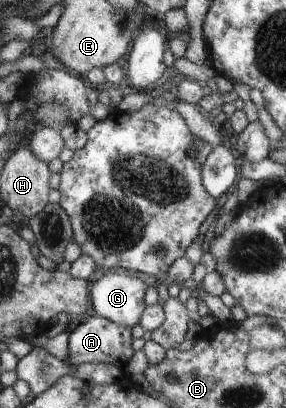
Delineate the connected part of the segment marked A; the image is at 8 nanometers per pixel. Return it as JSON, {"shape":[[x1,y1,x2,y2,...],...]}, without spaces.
{"shape":[[90,316,89,319,79,322,76,328,69,332,68,356,63,363,71,363,71,365,86,363,113,364,119,369,125,370,135,354,132,346,132,328,117,325,117,323,113,323,109,319,103,319,103,317]]}

